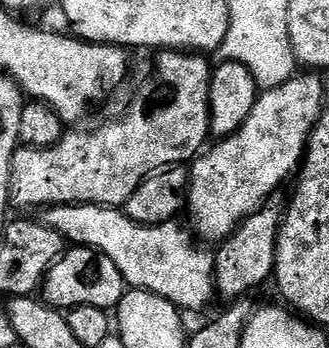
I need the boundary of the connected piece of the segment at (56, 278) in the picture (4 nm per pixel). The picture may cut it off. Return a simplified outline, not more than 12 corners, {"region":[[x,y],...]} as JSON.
{"region":[[73,247],[45,276],[43,300],[62,311],[113,311],[127,286],[98,249]]}

